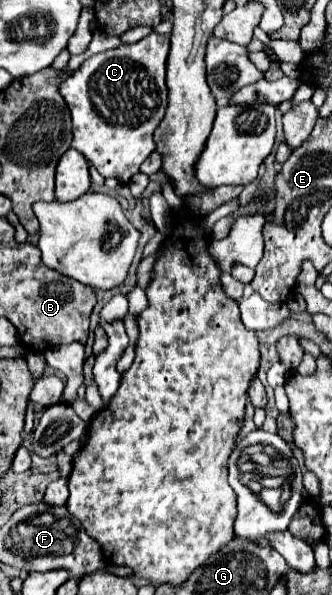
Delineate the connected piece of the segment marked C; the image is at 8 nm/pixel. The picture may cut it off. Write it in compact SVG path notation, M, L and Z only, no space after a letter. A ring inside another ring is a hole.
M153 32L135 44L93 54L59 84L59 94L65 98L73 120L71 146L79 150L103 178L111 176L127 184L155 150L153 132L167 108L167 54L169 36Z

